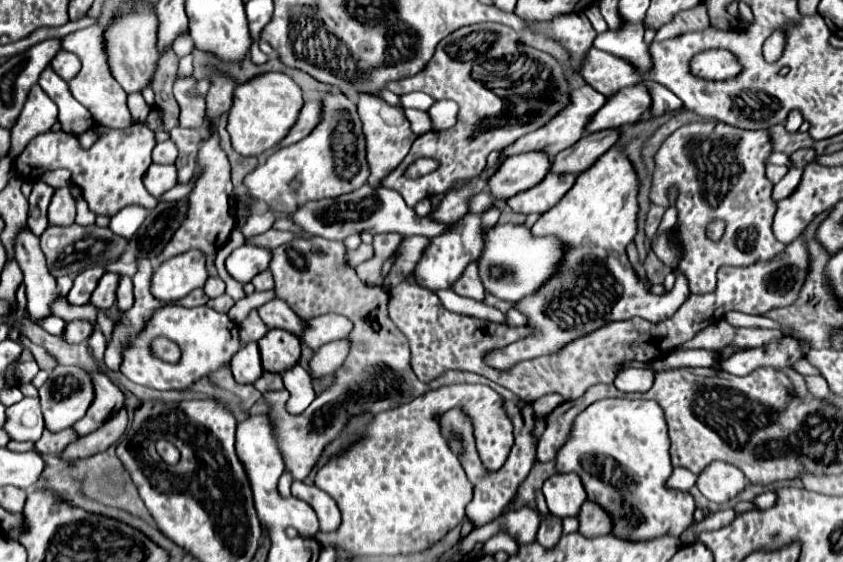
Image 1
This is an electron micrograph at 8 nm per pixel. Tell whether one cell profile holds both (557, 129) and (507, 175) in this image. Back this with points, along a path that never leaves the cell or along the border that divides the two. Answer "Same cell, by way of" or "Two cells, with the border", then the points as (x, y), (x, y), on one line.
Two cells, with the border (506, 157), (512, 157), (513, 155), (519, 155), (519, 153), (526, 153), (527, 151), (544, 151), (550, 157), (550, 160), (552, 160)

